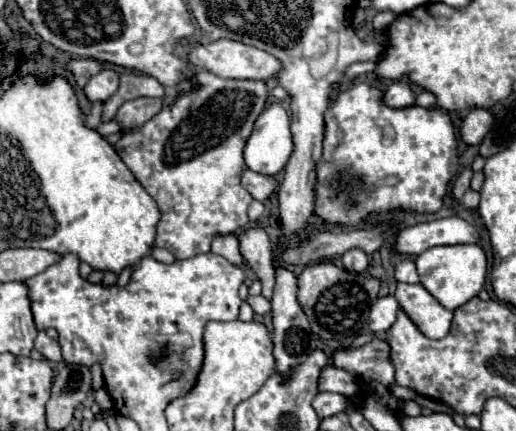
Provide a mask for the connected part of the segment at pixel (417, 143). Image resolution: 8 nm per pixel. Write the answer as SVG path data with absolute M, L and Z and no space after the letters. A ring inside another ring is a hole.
M358 82L340 92L324 114L326 134L322 142L322 156L316 162L314 214L328 226L358 226L368 218L368 214L382 214L388 210L434 214L442 208L448 184L456 176L458 136L450 114L440 108L424 108L416 104L392 108L382 100L384 90Z

